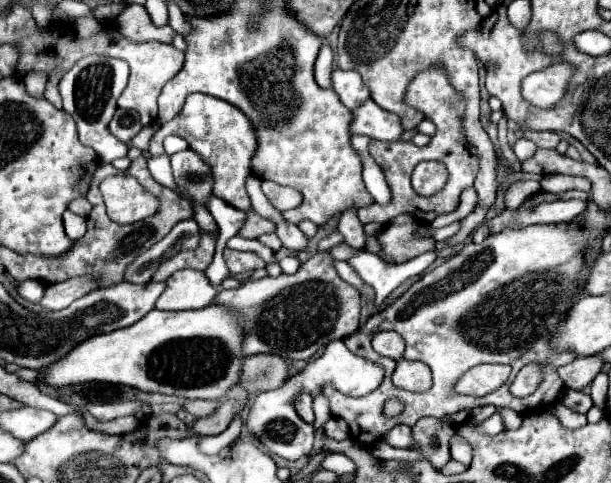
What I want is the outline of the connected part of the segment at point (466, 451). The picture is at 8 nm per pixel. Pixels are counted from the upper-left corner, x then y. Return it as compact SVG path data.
M453 436L453 440L451 440L451 458L461 462L461 464L465 464L465 466L469 466L469 462L471 462L471 448L469 448L469 444L461 442L461 438Z

